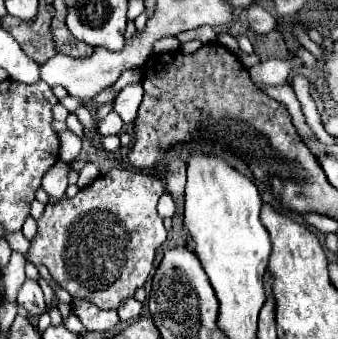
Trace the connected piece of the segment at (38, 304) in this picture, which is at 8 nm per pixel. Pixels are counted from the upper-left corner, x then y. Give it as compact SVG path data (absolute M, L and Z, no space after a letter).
M25 281L23 287L19 289L19 297L17 297L17 303L21 307L25 307L29 311L29 315L41 315L47 311L47 305L45 305L45 299L43 299L43 291L39 287L37 281Z

